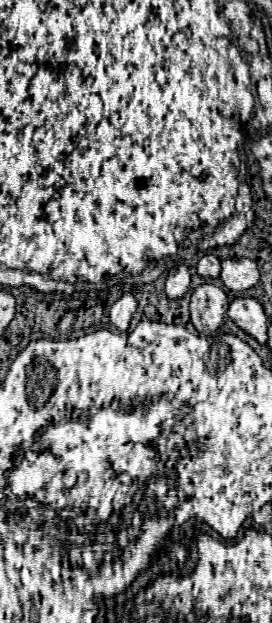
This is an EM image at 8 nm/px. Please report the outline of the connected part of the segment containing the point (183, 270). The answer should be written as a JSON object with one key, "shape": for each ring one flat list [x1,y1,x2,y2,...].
{"shape":[[180,265,178,269,170,271,168,279,166,279,166,295,168,299,182,299,190,289,190,271,186,265]]}

